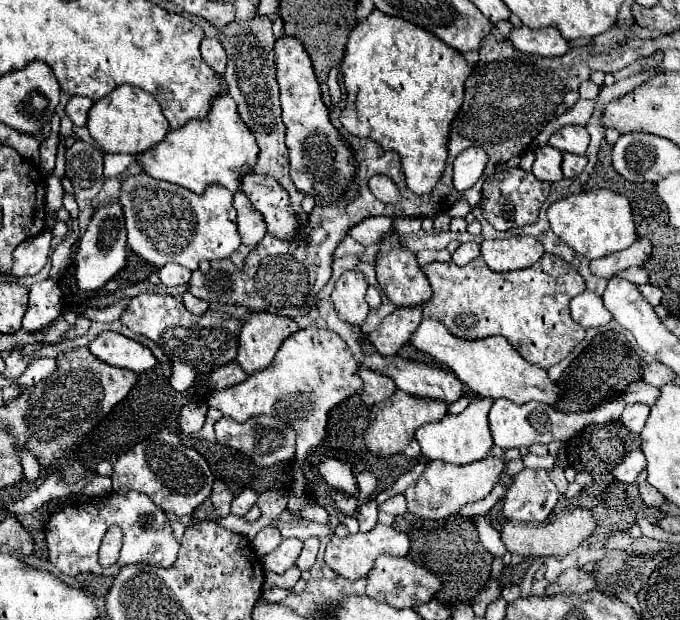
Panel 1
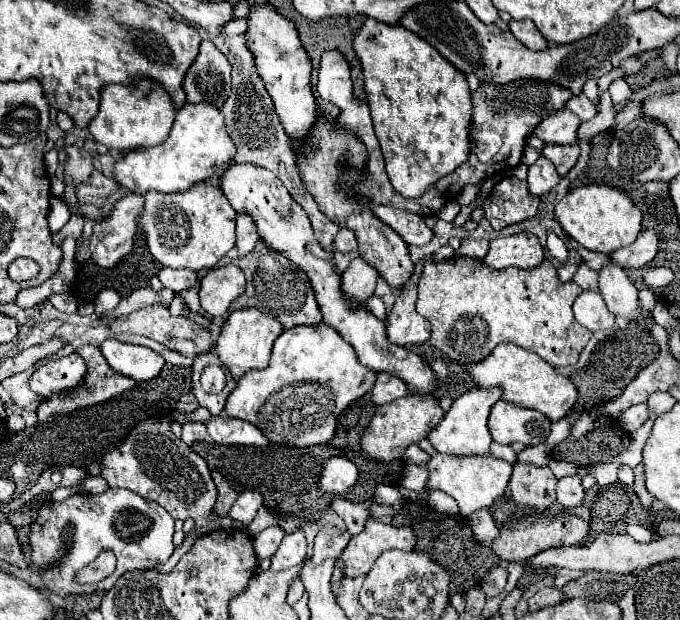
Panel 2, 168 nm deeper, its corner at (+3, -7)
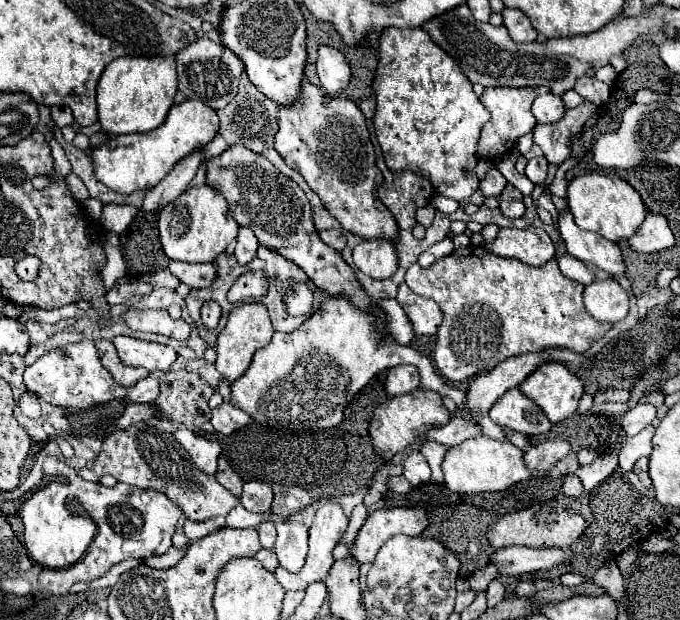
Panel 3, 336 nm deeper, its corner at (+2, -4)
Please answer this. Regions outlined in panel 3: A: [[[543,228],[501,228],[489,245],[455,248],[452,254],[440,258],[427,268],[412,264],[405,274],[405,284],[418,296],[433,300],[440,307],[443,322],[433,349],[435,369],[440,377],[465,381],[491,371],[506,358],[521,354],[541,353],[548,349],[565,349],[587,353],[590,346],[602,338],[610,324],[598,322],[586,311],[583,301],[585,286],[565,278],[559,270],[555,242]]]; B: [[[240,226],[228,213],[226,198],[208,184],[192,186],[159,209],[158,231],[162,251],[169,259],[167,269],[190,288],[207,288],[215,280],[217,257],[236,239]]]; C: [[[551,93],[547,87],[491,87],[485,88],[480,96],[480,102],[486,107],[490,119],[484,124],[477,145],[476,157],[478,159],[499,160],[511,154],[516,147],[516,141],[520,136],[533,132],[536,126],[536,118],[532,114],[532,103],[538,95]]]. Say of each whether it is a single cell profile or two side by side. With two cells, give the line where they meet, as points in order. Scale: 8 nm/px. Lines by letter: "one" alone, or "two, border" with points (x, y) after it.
A: two, border (484, 246), (492, 253), (515, 257), (528, 265), (539, 266), (554, 258)
B: two, border (169, 261), (175, 259), (188, 263), (214, 263)
C: one

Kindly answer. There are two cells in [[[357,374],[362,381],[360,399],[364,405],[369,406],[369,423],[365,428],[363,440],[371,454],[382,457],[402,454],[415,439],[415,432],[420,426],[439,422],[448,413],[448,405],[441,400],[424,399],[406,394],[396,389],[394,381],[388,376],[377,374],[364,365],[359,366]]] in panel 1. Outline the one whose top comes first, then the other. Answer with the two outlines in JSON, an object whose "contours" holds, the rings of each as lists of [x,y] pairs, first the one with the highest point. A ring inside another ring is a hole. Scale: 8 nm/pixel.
{"contours":[[[[364,365],[359,366],[357,374],[362,381],[359,396],[366,406],[371,407],[379,404],[379,402],[389,398],[396,390],[392,379],[383,374],[377,374],[374,370],[370,370]]],[[[396,389],[389,398],[369,407],[369,423],[363,436],[365,446],[371,454],[382,457],[402,454],[403,450],[415,439],[415,432],[420,426],[439,422],[446,413],[448,413],[448,405],[441,400],[411,396]]]]}

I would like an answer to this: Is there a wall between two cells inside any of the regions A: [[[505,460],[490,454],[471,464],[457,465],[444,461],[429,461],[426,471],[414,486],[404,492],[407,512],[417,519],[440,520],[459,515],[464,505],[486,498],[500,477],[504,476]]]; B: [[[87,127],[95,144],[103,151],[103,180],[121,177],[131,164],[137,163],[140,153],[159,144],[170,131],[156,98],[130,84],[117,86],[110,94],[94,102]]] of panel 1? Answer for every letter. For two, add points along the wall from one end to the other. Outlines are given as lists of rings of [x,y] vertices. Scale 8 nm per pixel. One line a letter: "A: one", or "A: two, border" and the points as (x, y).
A: one
B: two, border (104, 155), (106, 153), (138, 155)

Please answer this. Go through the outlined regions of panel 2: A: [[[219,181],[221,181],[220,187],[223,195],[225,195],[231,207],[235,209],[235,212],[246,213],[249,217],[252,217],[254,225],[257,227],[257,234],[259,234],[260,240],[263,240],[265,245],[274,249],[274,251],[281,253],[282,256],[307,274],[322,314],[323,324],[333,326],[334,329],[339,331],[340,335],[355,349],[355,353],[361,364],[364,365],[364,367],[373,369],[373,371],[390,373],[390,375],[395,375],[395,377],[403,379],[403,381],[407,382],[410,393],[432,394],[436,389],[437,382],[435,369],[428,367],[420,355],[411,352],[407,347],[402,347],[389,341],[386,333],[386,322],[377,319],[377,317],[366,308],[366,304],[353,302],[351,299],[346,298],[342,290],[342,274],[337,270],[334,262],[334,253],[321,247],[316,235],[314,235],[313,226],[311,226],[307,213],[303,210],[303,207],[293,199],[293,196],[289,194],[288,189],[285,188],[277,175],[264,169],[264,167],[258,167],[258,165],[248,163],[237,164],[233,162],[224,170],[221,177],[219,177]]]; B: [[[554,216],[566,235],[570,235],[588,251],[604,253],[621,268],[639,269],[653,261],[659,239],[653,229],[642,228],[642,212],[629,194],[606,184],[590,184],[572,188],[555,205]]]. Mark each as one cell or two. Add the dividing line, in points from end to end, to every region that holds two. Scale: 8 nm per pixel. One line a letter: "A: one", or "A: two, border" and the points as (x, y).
A: one
B: two, border (642, 228), (632, 242), (620, 246), (611, 256)

